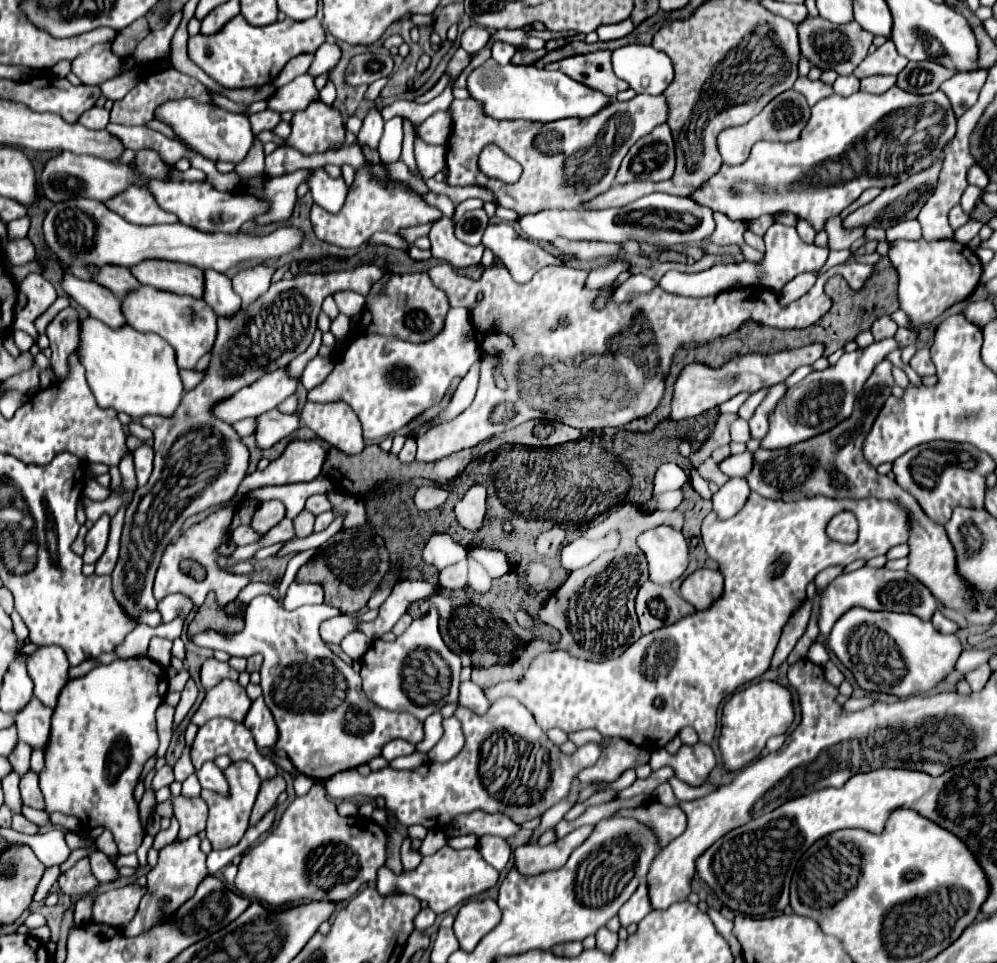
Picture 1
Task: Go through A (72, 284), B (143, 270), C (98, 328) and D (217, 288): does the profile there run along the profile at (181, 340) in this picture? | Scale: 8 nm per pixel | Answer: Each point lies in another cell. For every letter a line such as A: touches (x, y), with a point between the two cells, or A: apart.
A: touches (122, 312)
B: touches (172, 292)
C: touches (162, 338)
D: touches (210, 307)

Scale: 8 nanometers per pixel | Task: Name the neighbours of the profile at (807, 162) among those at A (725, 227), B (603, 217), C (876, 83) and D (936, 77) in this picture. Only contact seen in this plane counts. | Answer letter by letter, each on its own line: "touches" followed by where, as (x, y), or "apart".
A: touches (729, 217)
B: touches (702, 204)
C: touches (878, 93)
D: touches (915, 93)

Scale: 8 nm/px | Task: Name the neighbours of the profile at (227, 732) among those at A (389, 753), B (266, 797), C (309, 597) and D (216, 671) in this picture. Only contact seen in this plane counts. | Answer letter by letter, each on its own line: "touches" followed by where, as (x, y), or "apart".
A: apart
B: touches (271, 778)
C: apart
D: apart

